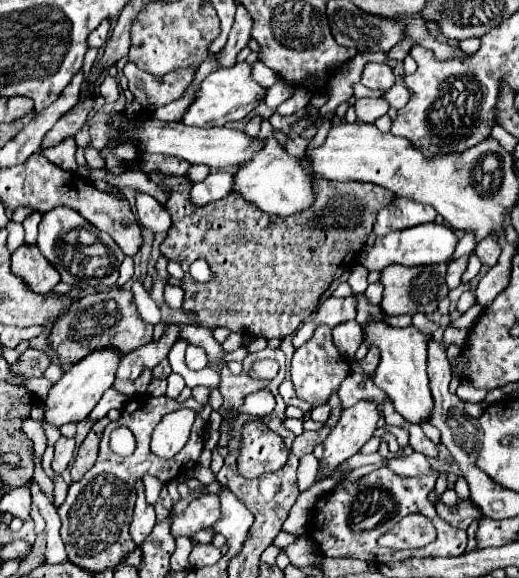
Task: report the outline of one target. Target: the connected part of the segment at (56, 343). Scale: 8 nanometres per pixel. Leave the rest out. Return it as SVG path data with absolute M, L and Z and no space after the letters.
M117 287L73 301L69 311L65 311L65 315L61 315L47 331L47 341L55 349L61 365L73 365L97 349L115 349L117 353L125 355L141 345L151 343L151 339L153 325L139 317L133 303L133 293Z

